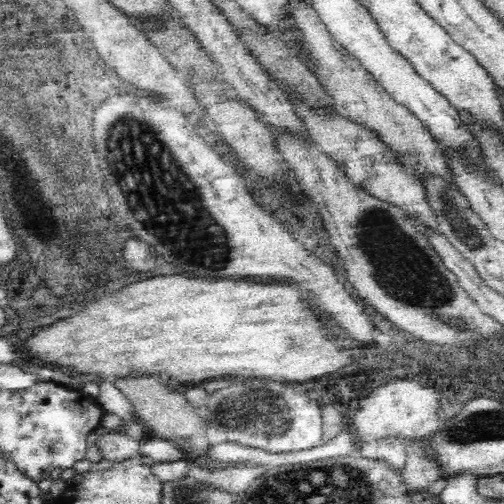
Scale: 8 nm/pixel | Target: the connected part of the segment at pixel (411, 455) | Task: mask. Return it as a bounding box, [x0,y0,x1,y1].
[401,441,440,494]

